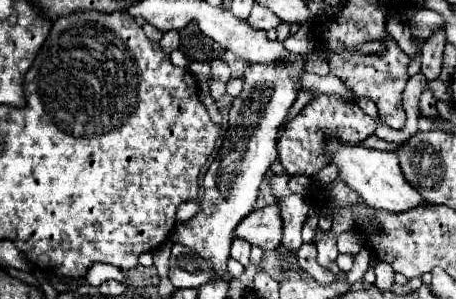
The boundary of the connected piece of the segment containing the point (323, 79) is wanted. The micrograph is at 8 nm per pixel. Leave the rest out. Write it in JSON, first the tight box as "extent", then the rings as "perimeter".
{"extent":[302,72,354,100],"perimeter":[[[304,72],[302,74],[302,88],[310,88],[314,86],[316,88],[316,94],[338,94],[338,96],[344,96],[348,100],[354,100],[354,94],[350,90],[344,88],[342,80],[328,74],[328,76],[316,76],[316,74],[310,74],[310,72]]]}

